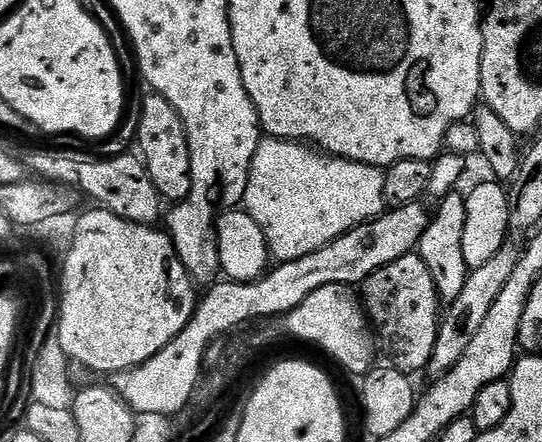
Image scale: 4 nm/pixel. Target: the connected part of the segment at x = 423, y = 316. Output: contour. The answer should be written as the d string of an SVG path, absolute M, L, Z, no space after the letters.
M413 254L398 258L398 262L390 262L390 266L382 266L382 270L374 270L374 274L370 274L370 278L363 282L362 303L379 343L380 340L384 343L384 348L392 359L389 360L391 367L409 374L423 373L430 362L430 354L434 354L434 342L438 338L442 315L442 301L434 286L434 278L430 278L430 270L426 270L426 262L422 262L418 254Z

